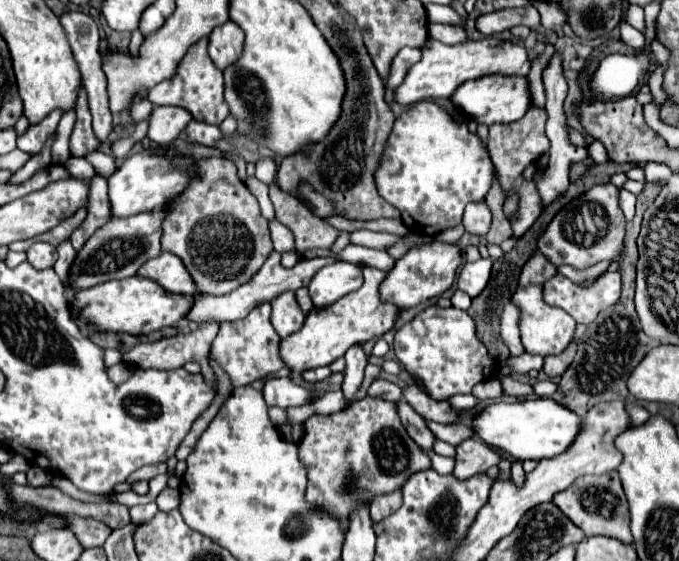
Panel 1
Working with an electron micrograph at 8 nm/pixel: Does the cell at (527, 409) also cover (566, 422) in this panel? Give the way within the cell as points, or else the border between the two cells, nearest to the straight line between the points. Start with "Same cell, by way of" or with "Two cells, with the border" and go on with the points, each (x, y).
Same cell, by way of (547, 413)

